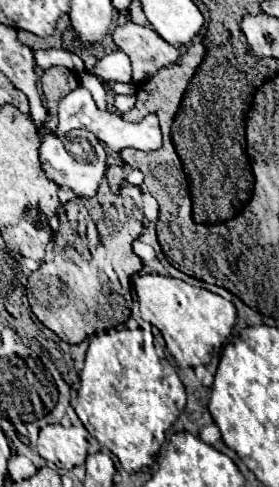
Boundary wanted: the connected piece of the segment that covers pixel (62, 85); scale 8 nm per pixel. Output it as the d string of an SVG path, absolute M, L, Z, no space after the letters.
M56 68L56 70L46 70L41 78L41 83L48 112L45 127L53 133L58 124L59 102L64 94L68 94L70 90L74 90L78 86L78 78L68 68Z

